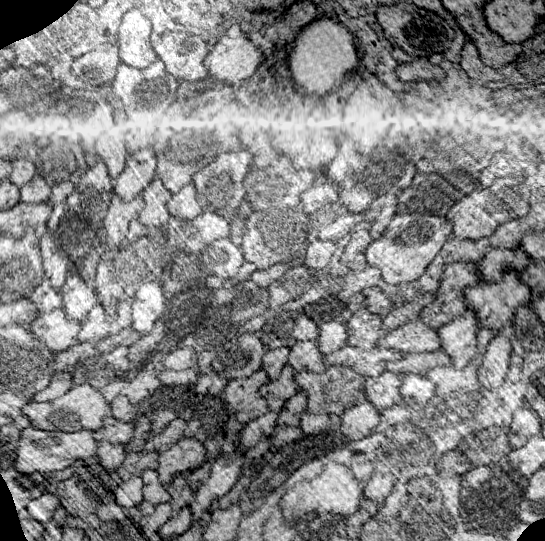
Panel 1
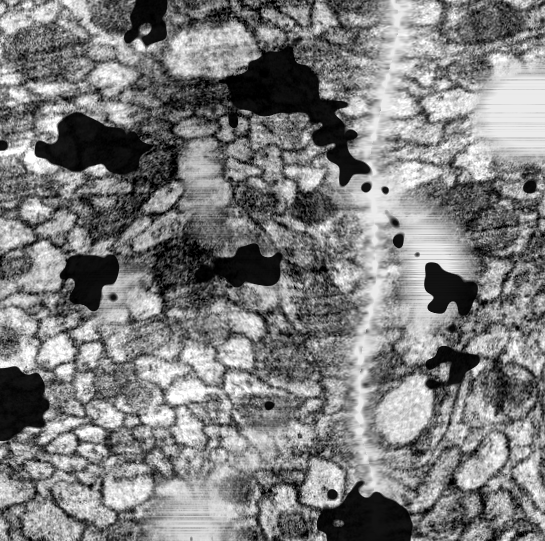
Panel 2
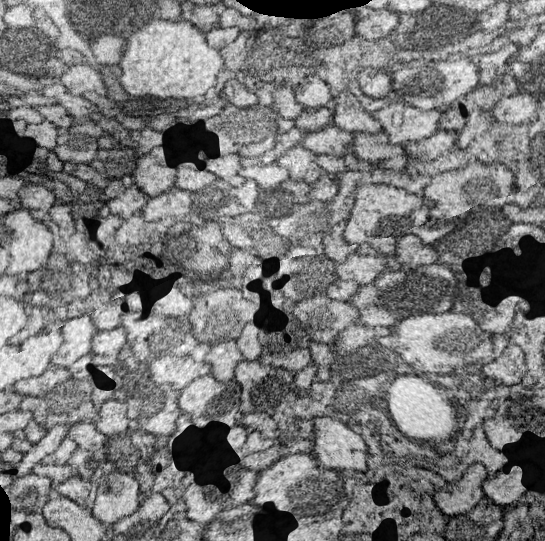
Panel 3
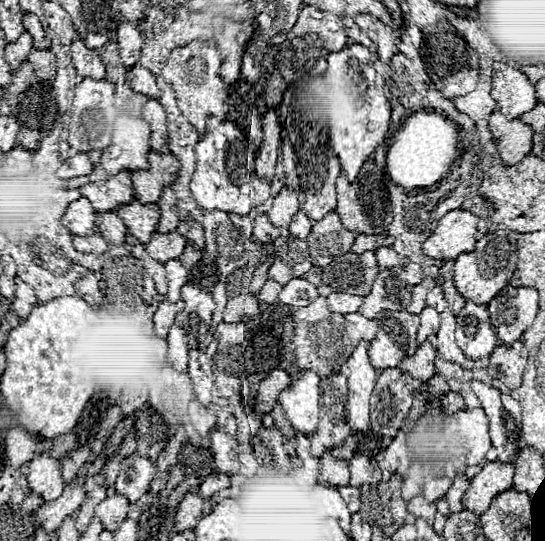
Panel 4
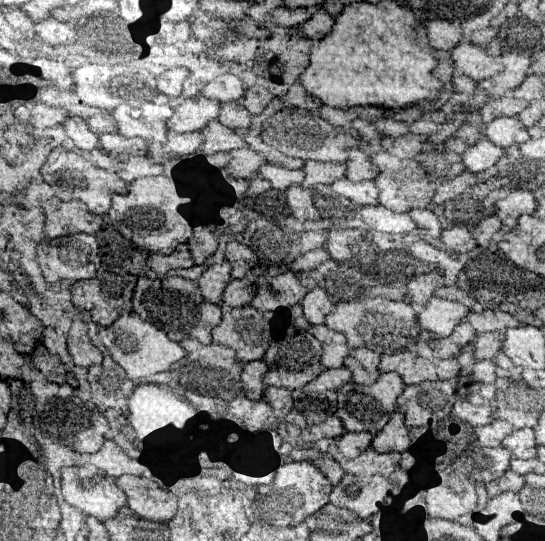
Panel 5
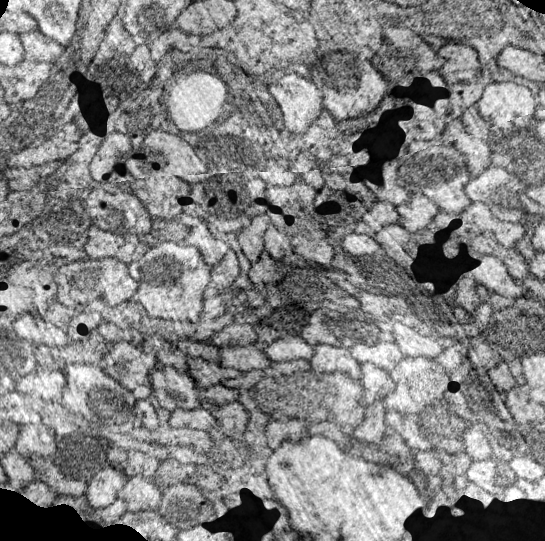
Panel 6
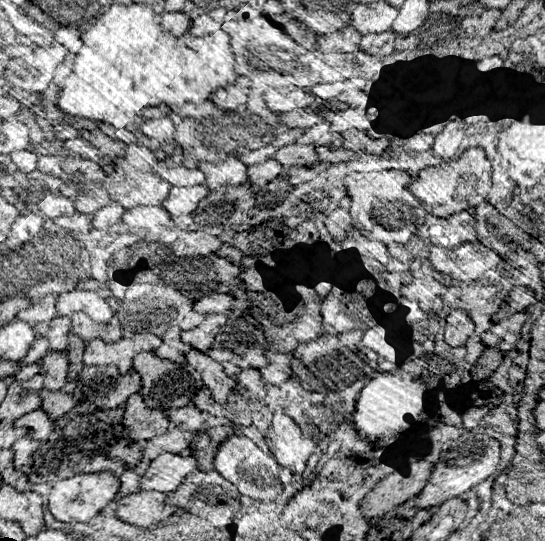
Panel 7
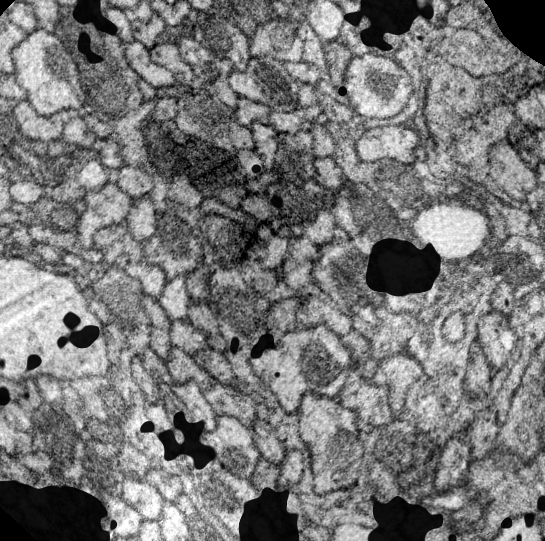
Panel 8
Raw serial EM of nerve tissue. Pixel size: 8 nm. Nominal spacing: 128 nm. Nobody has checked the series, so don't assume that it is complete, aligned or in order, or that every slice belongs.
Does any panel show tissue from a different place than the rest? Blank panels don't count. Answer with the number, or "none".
none

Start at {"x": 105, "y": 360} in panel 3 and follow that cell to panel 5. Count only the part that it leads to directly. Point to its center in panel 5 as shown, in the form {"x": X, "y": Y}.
{"x": 485, "y": 345}

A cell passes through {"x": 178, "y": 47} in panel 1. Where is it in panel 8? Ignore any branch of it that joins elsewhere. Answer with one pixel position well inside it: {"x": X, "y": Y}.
{"x": 376, "y": 87}

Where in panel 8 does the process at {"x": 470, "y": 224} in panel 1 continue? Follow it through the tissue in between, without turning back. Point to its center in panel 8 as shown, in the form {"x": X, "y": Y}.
{"x": 337, "y": 453}

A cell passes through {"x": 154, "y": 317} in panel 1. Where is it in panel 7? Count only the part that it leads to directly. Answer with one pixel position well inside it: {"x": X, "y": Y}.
{"x": 101, "y": 310}

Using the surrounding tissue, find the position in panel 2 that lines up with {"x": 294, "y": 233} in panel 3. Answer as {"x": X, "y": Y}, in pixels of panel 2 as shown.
{"x": 320, "y": 243}

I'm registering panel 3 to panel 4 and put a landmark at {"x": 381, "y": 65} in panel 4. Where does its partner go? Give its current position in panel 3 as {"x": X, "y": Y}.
{"x": 470, "y": 363}

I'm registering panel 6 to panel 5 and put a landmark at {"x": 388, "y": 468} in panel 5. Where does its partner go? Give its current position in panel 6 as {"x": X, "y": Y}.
{"x": 426, "y": 125}

